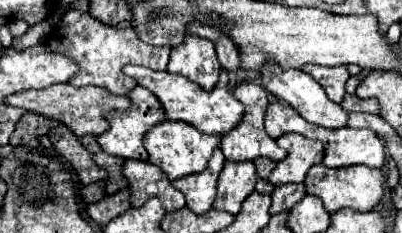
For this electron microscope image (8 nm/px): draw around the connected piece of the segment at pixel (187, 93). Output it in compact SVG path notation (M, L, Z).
M125 65L123 67L123 73L131 79L137 81L137 85L149 89L161 103L163 107L163 113L165 113L165 119L169 121L183 121L183 123L189 123L193 125L195 129L199 129L201 133L207 133L207 135L223 135L227 131L231 131L243 117L243 105L239 101L233 99L231 95L231 89L227 85L229 77L227 77L227 71L223 69L221 71L221 77L219 77L219 85L205 93L199 85L193 85L187 77L181 77L181 75L173 75L173 73L167 73L167 71L153 71L153 69L147 69L147 67L137 67L137 65Z

